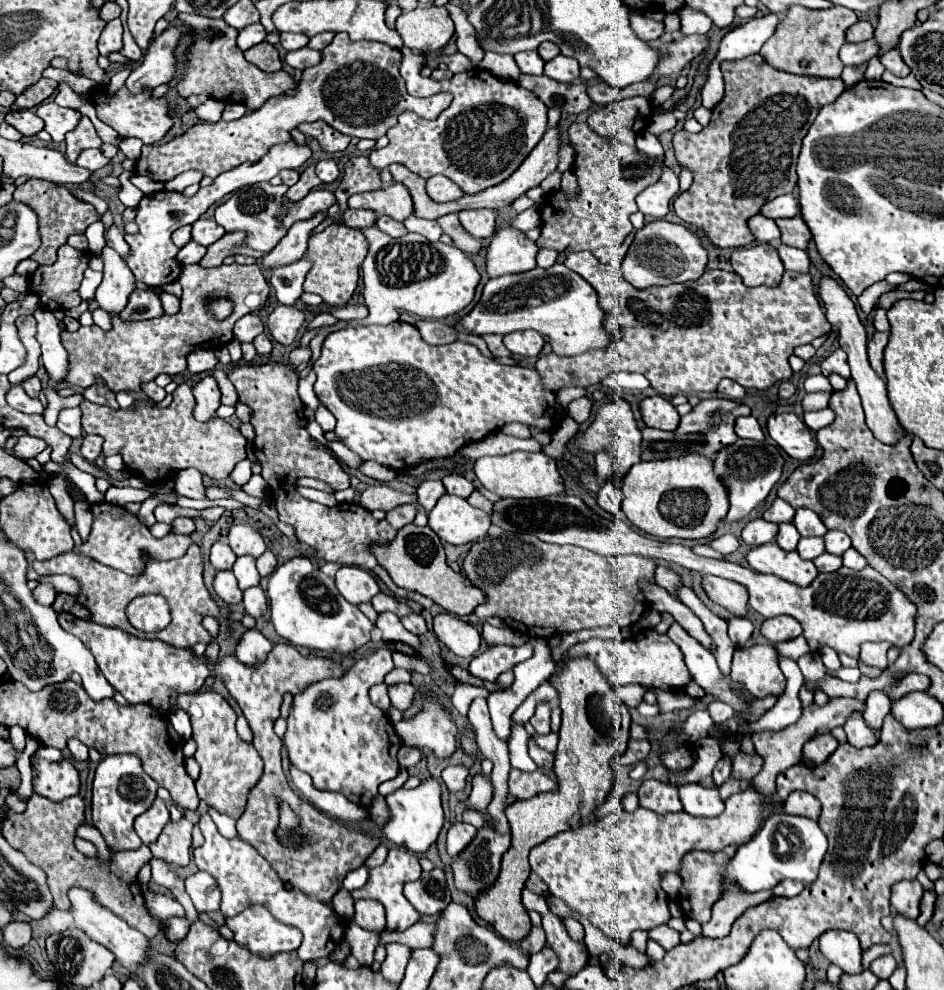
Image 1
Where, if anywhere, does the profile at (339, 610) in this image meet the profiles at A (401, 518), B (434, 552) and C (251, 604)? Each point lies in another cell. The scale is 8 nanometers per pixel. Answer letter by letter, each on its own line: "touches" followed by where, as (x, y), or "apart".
A: apart
B: apart
C: touches (267, 600)

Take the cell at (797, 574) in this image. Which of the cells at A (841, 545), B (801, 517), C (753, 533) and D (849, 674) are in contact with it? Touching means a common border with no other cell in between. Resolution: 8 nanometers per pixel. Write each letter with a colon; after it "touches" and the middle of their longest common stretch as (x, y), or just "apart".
A: apart
B: apart
C: touches (763, 544)
D: apart

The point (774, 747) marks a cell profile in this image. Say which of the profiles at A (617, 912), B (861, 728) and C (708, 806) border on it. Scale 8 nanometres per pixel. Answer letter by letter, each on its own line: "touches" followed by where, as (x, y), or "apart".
A: touches (760, 792)
B: touches (850, 716)
C: apart

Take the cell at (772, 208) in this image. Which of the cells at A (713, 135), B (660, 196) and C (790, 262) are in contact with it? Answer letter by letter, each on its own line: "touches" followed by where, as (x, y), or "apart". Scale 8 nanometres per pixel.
A: touches (773, 198)
B: apart
C: apart

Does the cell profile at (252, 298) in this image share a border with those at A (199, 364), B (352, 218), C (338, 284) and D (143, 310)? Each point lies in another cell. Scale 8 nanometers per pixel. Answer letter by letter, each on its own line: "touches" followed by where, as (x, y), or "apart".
A: touches (186, 358)
B: apart
C: apart
D: touches (139, 319)

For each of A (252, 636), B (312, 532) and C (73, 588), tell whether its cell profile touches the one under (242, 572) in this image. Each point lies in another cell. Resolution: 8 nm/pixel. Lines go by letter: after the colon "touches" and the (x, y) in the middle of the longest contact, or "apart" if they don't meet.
A: apart
B: apart
C: apart

